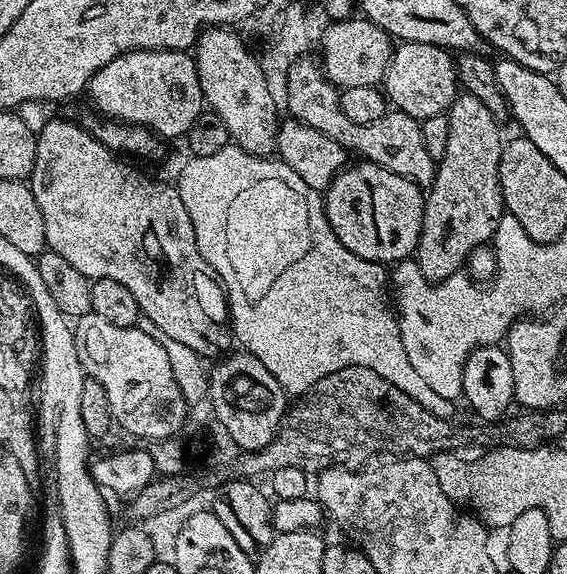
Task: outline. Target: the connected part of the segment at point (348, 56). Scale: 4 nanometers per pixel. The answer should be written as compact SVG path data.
M362 16L332 21L324 29L321 43L323 73L336 88L379 86L391 63L393 40L377 24Z

